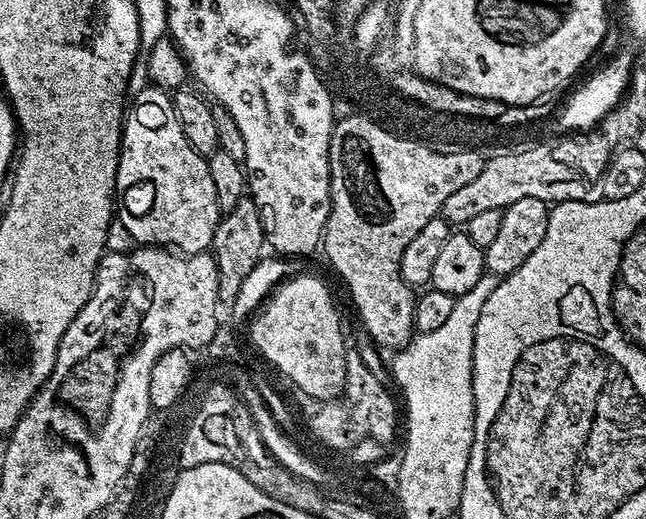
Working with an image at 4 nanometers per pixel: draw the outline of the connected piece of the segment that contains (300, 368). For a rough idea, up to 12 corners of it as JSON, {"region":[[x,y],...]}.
{"region":[[281,283],[255,336],[304,396],[336,393],[346,367],[328,288]]}

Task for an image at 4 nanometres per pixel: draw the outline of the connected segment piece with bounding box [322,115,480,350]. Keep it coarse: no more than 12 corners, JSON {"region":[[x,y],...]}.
{"region":[[337,119],[322,252],[369,338],[399,350],[402,250],[478,178]]}

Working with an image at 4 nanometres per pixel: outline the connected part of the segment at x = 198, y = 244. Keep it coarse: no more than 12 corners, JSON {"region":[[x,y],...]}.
{"region":[[172,96],[122,121],[118,224],[140,246],[208,252],[222,213]]}

